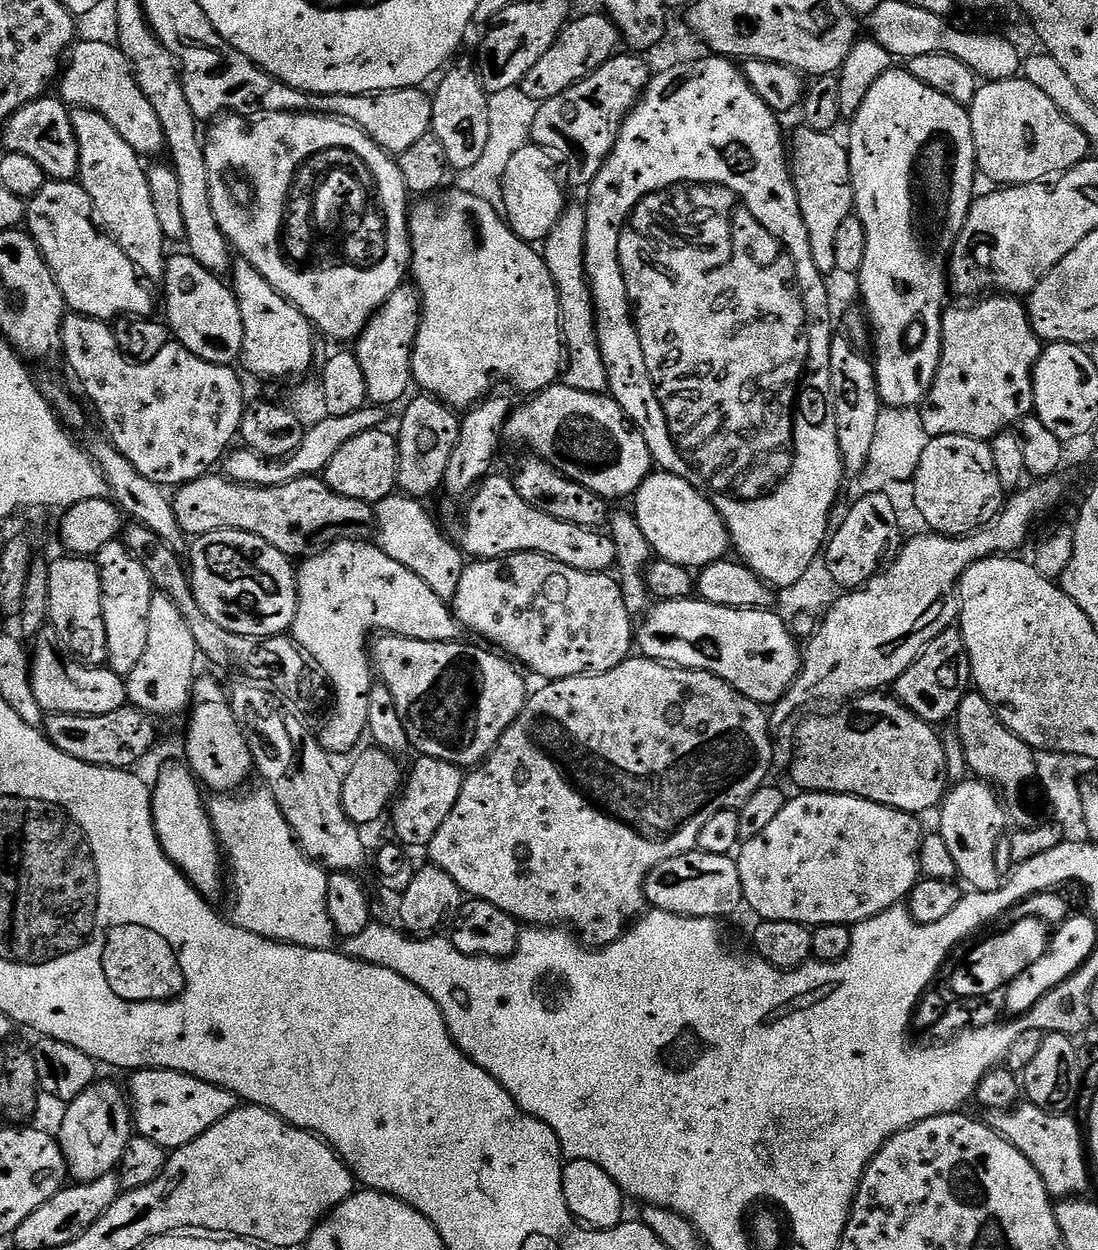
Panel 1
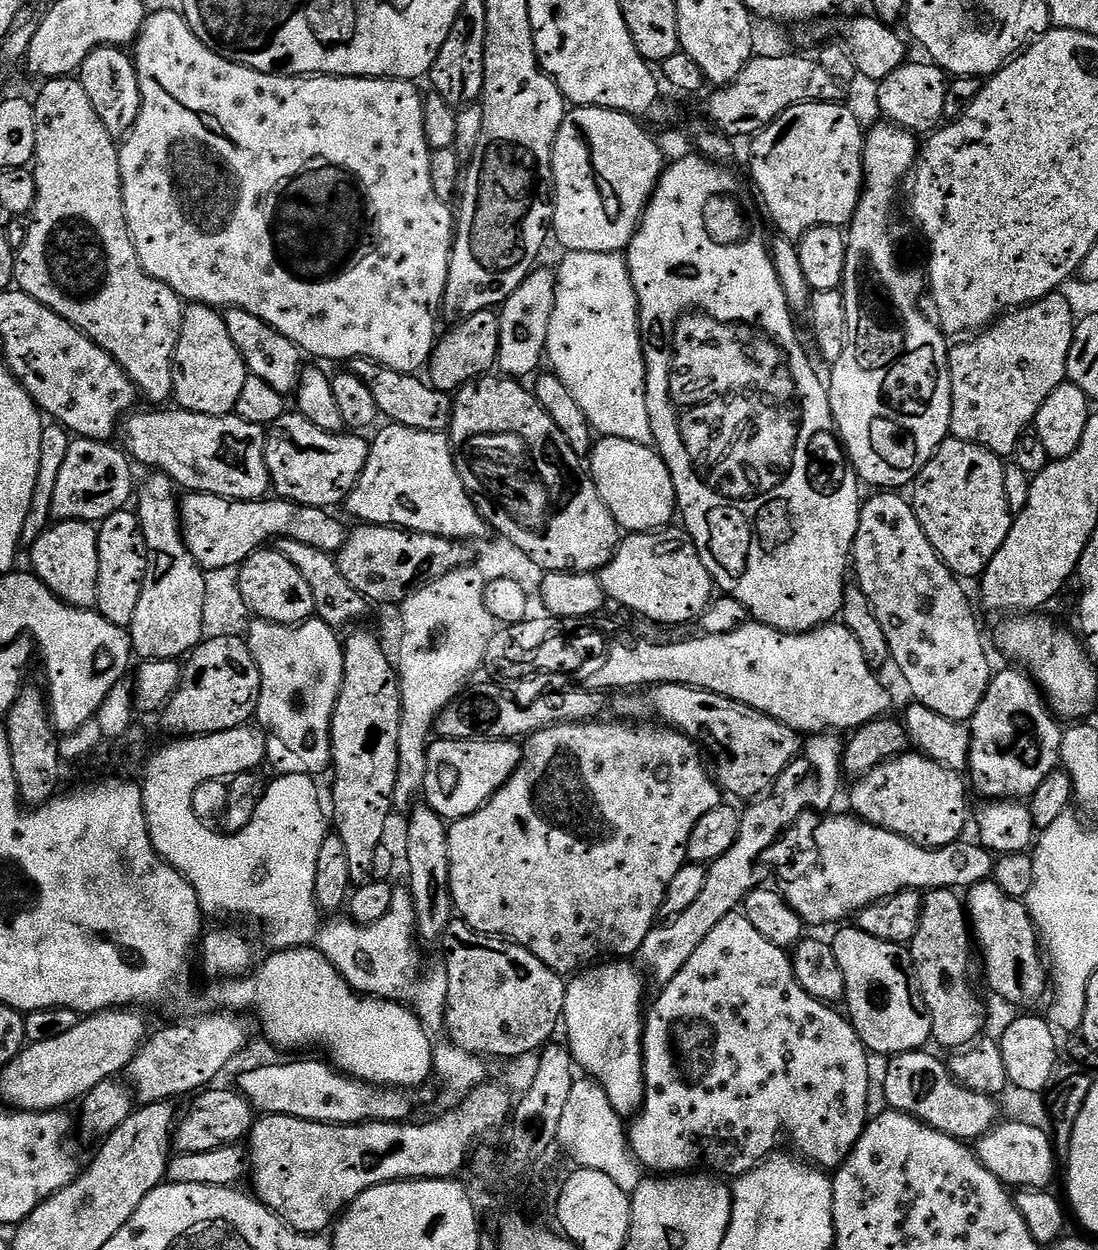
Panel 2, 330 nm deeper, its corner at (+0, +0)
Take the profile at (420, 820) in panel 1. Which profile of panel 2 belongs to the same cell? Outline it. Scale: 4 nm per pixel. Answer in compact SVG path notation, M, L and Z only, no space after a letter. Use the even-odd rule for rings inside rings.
M433 739L428 745L423 799L448 822L474 814L514 775L521 755L521 745L514 740Z

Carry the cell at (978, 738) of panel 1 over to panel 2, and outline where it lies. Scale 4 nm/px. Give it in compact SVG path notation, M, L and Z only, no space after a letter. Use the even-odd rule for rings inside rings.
M880 490L863 501L858 522L856 541L852 543L851 563L854 565L855 583L866 594L882 634L886 634L891 663L896 663L902 679L912 691L911 699L917 704L961 722L971 721L972 715L984 700L994 668L988 665L988 652L980 637L980 624L968 605L968 596L959 579L940 560L940 555L930 546L924 528L918 522L911 503L899 491Z

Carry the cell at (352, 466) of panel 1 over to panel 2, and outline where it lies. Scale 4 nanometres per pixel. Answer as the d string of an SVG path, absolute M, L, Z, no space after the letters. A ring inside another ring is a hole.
M288 410L278 422L267 425L264 438L264 453L266 454L266 470L270 481L270 488L279 499L288 500L291 504L314 506L315 508L335 509L335 504L343 505L354 490L362 470L366 466L366 458L370 447L363 435L353 434L351 431L327 432L314 422L310 422L299 411Z

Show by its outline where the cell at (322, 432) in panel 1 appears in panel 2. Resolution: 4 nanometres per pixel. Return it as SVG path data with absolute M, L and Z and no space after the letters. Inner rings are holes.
M141 410L133 411L122 424L122 436L124 432L124 441L122 441L123 447L126 449L129 457L131 457L137 465L145 464L146 467L152 468L148 470L155 470L157 473L167 476L169 480L175 482L181 489L187 490L188 492L209 492L210 494L221 496L227 500L262 500L269 495L270 481L268 478L268 471L266 470L266 454L264 453L265 425L251 424L243 420L241 416L235 414L229 414L227 416L207 416L206 414L185 412L183 410L175 410L176 412L152 410L156 412L148 413L140 411Z

